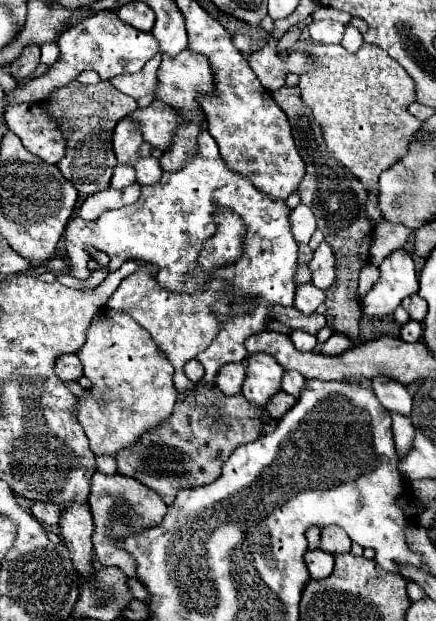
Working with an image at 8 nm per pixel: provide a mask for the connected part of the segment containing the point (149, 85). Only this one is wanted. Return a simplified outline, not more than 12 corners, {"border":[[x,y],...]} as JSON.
{"border":[[161,55],[139,73],[117,75],[111,85],[139,107],[155,99]]}

